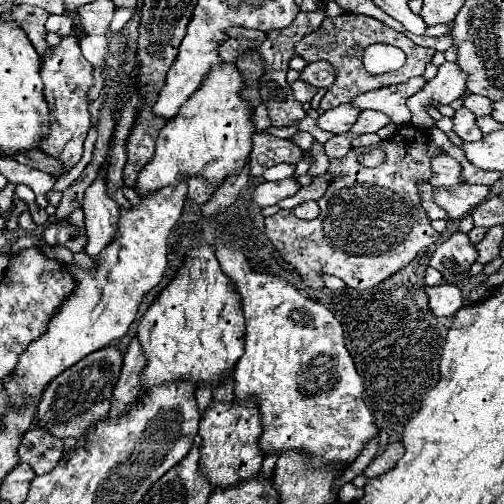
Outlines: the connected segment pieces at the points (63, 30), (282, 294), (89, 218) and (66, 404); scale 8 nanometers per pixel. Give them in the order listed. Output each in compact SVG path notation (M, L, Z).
M51 14L47 24L45 24L47 32L55 32L59 36L67 36L73 32L73 18L69 14L61 14L61 16L55 16Z
M227 242L217 246L217 260L223 272L233 280L245 314L245 352L235 364L235 398L255 398L259 400L263 412L263 434L261 434L261 450L269 452L285 452L299 448L303 452L313 454L311 466L319 468L331 462L353 462L365 442L369 442L377 434L375 420L365 406L363 400L363 380L355 370L351 354L345 346L343 326L327 310L323 304L303 296L293 284L283 280L281 276L253 272L247 260L247 246Z
M101 168L93 184L83 194L83 212L85 212L85 228L89 234L89 242L85 252L99 254L105 248L115 232L117 232L117 218L119 206L107 194L107 170Z
M107 346L103 350L97 350L89 356L85 356L81 362L77 362L73 368L63 372L63 376L57 376L43 394L43 400L39 404L39 426L45 426L51 430L57 438L83 438L83 432L95 424L95 420L101 420L107 416L111 408L111 392L119 380L123 368L123 354L115 346Z

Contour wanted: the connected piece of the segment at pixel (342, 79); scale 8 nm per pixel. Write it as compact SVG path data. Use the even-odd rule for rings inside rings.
M345 14L345 16L335 16L335 18L325 18L323 24L311 32L309 36L301 38L297 44L295 44L295 54L301 56L307 64L309 62L319 62L319 60L325 60L329 62L335 72L337 72L337 78L335 78L335 84L327 90L327 94L321 98L321 104L319 108L321 110L331 110L339 104L345 104L345 102L351 102L355 96L363 94L363 92L369 92L369 90L377 90L377 88L385 88L385 86L391 86L391 84L401 84L403 80L409 80L411 76L421 76L427 62L433 58L435 50L433 48L423 48L423 46L417 46L411 38L407 38L403 32L397 32L389 26L385 26L383 22L371 18L371 16L361 16L361 14ZM369 44L391 44L391 46L397 46L405 52L407 56L407 62L403 68L395 70L395 72L387 72L387 74L377 74L377 76L371 76L365 68L363 68L363 54L357 54L359 50L365 50Z

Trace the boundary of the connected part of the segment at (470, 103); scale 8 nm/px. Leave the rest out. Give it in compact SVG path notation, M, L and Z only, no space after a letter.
M467 96L465 100L463 100L463 106L465 108L469 108L475 116L491 116L491 108L493 108L493 102L491 100L487 100L487 98L483 98L483 96Z

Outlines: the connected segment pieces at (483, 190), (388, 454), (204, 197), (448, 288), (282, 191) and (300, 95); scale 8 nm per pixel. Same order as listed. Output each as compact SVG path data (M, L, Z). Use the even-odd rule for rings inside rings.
M461 184L459 188L435 188L433 200L441 208L445 208L451 218L463 218L485 200L489 190L491 186L483 184Z
M401 442L389 444L383 454L379 454L379 456L373 458L373 462L367 466L367 470L365 470L363 474L365 474L367 478L375 478L375 476L381 476L381 474L393 470L395 464L399 462L399 458L403 456L403 452L405 452L405 450L403 450L403 444L401 444Z
M191 176L187 180L187 184L189 184L187 198L197 202L197 204L205 204L213 196L213 192L215 192L215 188L211 188L209 182L203 176Z
M439 284L427 288L429 306L437 316L453 316L463 306L463 294L455 284Z
M293 178L289 180L279 180L279 182L263 182L255 188L255 194L253 194L253 200L255 204L259 204L261 208L265 206L273 206L277 204L279 200L283 198L289 198L289 196L295 196L297 192L301 190L301 184Z
M293 82L293 84L291 84L291 90L293 90L293 96L295 96L301 104L311 102L313 96L315 96L315 92L317 92L313 86L309 86L309 84L305 84L305 82Z

